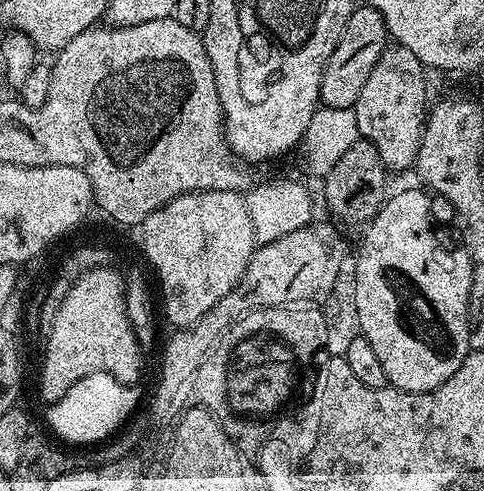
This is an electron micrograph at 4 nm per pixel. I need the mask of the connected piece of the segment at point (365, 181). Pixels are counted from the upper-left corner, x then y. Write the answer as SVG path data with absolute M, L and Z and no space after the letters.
M362 139L355 141L353 147L349 147L349 151L341 155L341 159L337 159L333 171L325 174L321 181L323 197L327 200L328 211L336 217L334 220L340 226L363 227L370 223L379 214L379 208L388 196L387 177L389 178L389 171L381 163L381 155L377 147L373 147L373 143Z

